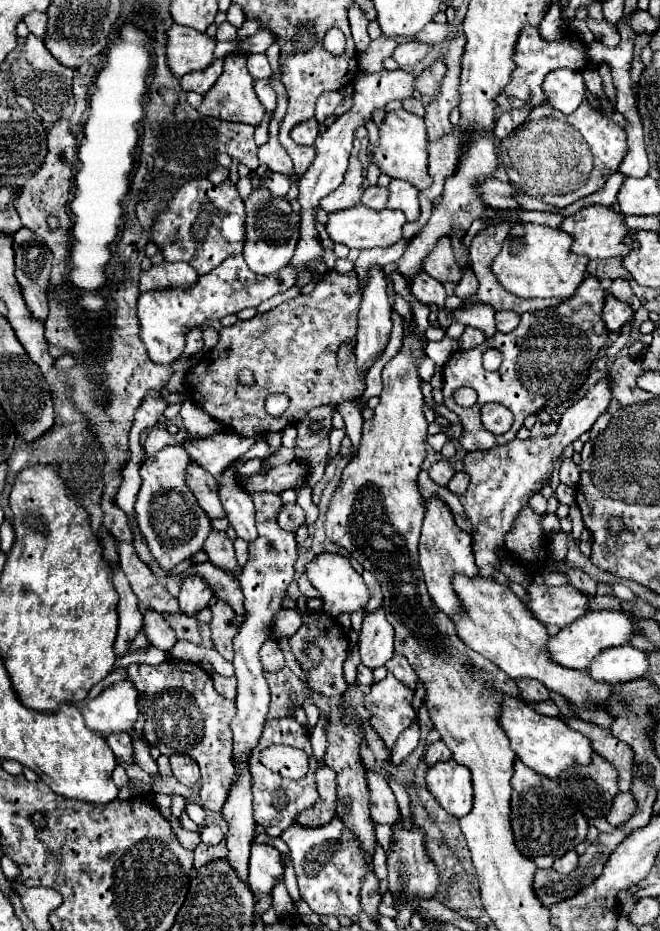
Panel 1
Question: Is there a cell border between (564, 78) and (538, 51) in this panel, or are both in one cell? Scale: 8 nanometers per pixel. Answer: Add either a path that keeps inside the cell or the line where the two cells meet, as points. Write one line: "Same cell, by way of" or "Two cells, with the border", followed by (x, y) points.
Two cells, with the border (541, 105), (544, 101), (543, 81), (551, 71), (556, 71), (558, 68), (570, 68), (573, 71), (581, 71)

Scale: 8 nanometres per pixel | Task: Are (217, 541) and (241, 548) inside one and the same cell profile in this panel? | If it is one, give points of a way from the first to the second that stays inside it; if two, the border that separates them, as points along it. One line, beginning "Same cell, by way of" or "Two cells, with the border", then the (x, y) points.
Two cells, with the border (233, 542), (236, 559), (241, 571)

